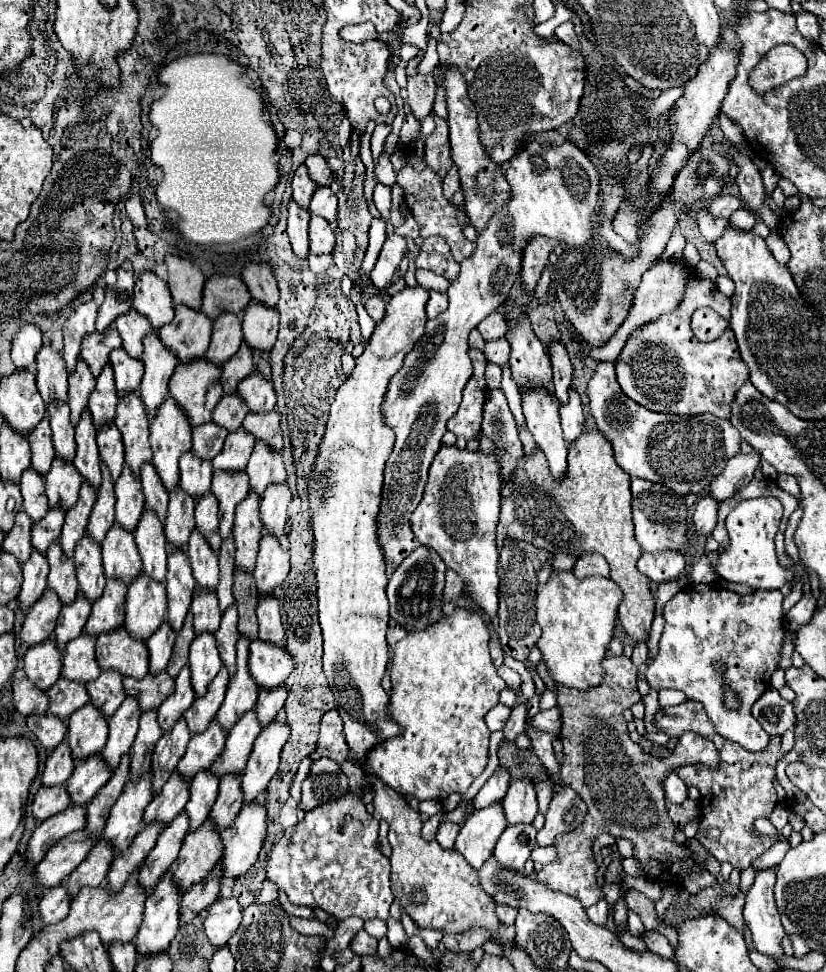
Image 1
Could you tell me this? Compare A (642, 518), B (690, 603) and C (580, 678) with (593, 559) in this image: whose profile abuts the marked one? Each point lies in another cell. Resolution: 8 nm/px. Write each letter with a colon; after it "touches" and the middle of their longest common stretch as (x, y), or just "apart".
A: apart
B: apart
C: touches (588, 576)

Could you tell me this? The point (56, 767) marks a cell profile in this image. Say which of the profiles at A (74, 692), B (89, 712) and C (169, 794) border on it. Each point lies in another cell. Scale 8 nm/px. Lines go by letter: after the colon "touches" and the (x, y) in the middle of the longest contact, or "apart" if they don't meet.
A: apart
B: touches (70, 750)
C: apart

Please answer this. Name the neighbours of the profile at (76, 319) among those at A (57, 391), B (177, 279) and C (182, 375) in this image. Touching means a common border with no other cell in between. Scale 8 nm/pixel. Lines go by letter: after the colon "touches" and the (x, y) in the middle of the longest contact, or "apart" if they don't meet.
A: touches (65, 362)
B: apart
C: apart

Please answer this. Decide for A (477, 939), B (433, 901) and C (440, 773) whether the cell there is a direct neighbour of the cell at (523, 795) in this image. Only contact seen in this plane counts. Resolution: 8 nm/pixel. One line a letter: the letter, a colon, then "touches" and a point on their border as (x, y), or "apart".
A: apart
B: apart
C: apart

